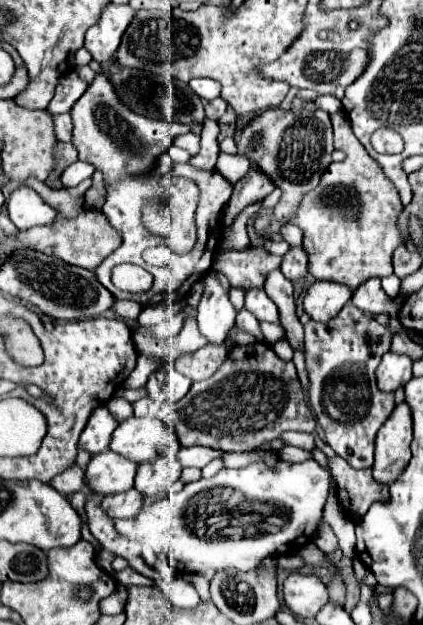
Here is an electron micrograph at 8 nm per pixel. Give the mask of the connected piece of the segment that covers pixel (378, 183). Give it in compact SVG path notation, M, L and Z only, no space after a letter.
M343 112L333 114L331 122L333 122L333 132L335 132L335 148L345 152L345 160L329 164L329 168L321 176L319 186L303 196L297 216L291 222L303 228L305 232L303 248L309 254L309 274L313 274L315 280L341 282L349 286L351 290L355 290L359 284L363 284L365 280L373 276L383 278L383 276L393 274L391 256L393 256L393 250L401 246L397 218L403 210L403 204L399 200L399 194L393 182L383 174L381 166L367 154L365 146L357 140L357 136L353 136L351 124L345 118L345 114Z

